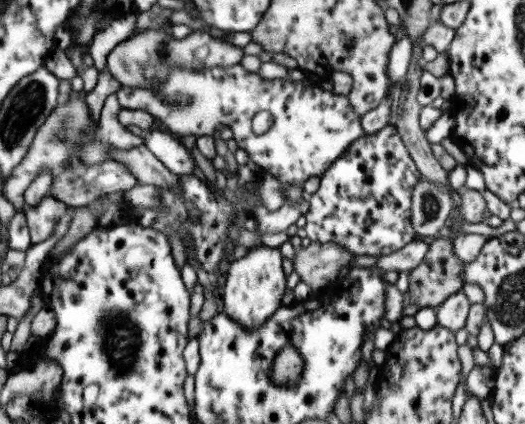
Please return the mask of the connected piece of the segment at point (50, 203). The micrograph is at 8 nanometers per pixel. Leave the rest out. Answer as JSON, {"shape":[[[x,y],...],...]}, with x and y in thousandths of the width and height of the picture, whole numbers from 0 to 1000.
{"shape":[[[91,460],[72,483],[42,495],[50,509],[61,573],[88,568],[107,540],[110,517],[126,502],[130,483],[103,460]]]}

